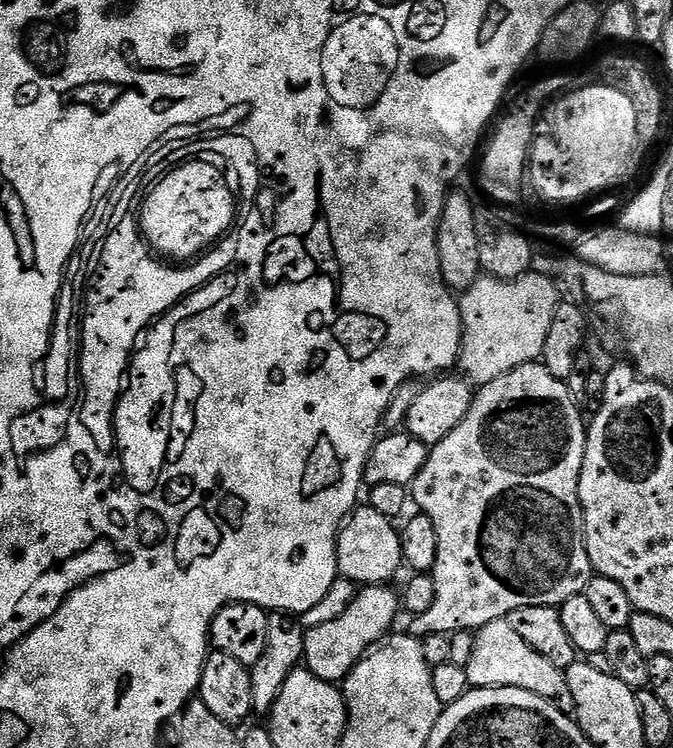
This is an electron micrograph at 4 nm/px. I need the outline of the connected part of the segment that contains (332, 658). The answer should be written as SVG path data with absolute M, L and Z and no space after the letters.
M369 584L353 595L344 613L330 622L322 622L304 634L303 667L326 682L339 685L347 678L365 652L380 643L393 631L396 615L401 615L402 600L388 584Z

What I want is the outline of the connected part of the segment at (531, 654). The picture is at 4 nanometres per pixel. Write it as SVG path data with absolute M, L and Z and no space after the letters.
M507 619L495 620L482 626L475 633L474 655L468 663L468 683L472 688L517 688L530 690L552 701L556 707L569 714L575 713L574 698L570 694L565 669L554 666L554 662L542 658L508 624Z

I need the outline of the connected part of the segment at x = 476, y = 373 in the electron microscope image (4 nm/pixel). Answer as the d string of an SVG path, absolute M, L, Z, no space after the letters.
M484 274L462 293L458 303L464 336L460 340L458 367L473 385L489 384L518 366L543 357L550 318L554 318L556 305L562 300L554 281L539 274L519 276L516 280L496 280Z

